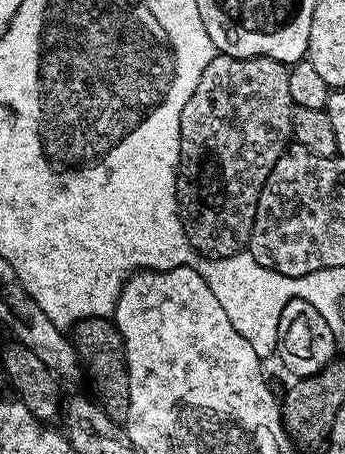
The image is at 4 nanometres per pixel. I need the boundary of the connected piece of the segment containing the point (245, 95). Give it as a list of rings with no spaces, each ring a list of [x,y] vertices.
[[[215,54],[212,62],[208,62],[208,66],[204,66],[204,74],[200,74],[200,82],[196,86],[192,98],[188,98],[188,102],[184,102],[184,110],[180,114],[178,211],[182,217],[182,225],[186,231],[186,237],[188,237],[196,252],[205,254],[210,258],[217,258],[220,256],[231,256],[233,252],[241,252],[249,245],[252,226],[256,218],[256,206],[260,198],[260,190],[264,186],[264,182],[268,182],[268,174],[272,174],[272,166],[276,166],[276,162],[286,153],[287,147],[292,140],[290,131],[292,130],[292,114],[295,106],[292,102],[292,93],[288,91],[289,73],[290,70],[287,65],[267,56],[236,58],[235,56]]]

